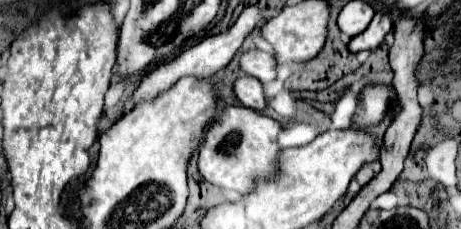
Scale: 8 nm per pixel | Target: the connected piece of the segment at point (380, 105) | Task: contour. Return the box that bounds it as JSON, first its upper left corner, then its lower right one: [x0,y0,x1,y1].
[353,85,393,129]

